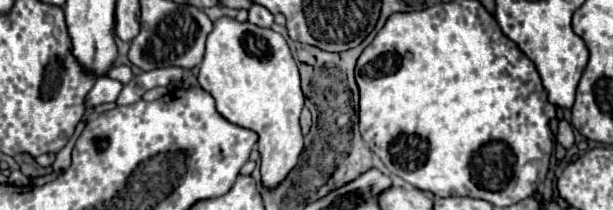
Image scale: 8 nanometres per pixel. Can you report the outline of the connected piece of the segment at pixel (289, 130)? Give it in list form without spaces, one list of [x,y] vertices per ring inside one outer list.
[[[221,17],[213,23],[213,31],[207,35],[199,85],[213,95],[217,111],[227,121],[259,135],[263,185],[275,187],[275,183],[281,183],[287,177],[287,171],[297,165],[303,151],[299,115],[305,97],[287,41],[273,29],[257,27],[249,21],[239,23],[233,17]]]

